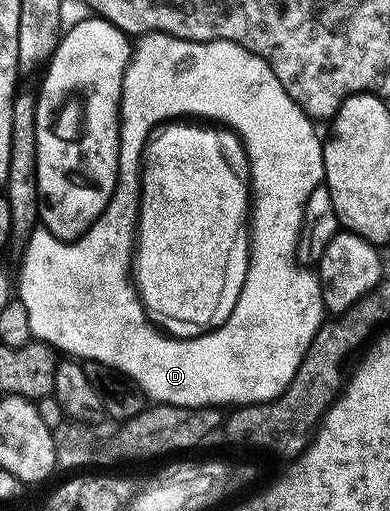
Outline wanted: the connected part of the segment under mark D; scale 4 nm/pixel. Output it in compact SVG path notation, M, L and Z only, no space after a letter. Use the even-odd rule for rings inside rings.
M150 32L143 34L135 42L132 50L132 60L124 70L122 79L122 95L120 96L120 146L118 147L118 179L114 187L114 195L110 195L110 203L106 203L106 211L98 215L98 219L81 237L74 241L59 241L49 229L37 227L26 238L28 245L24 249L24 258L20 261L20 281L18 277L18 300L26 307L26 316L30 319L30 331L33 338L52 346L61 354L81 362L97 361L103 365L109 365L112 369L122 371L130 375L139 383L141 389L153 402L161 405L219 405L221 407L239 407L241 405L257 405L259 401L272 401L294 379L294 375L300 370L302 359L310 347L316 333L326 320L326 310L322 299L322 287L320 278L311 268L303 267L296 262L296 244L299 233L303 227L303 213L306 211L306 201L310 193L322 184L324 179L324 146L322 137L316 134L313 118L304 112L294 99L278 83L278 75L258 55L246 51L233 41L187 41L178 39L169 33ZM213 117L216 121L225 121L230 128L236 129L238 136L244 140L244 149L248 152L248 165L256 177L264 177L264 181L251 182L250 185L250 244L248 246L248 270L246 271L246 283L238 295L238 303L234 303L234 311L230 311L226 323L222 323L217 329L209 333L201 333L198 337L181 339L161 331L150 320L144 311L144 305L140 302L140 294L137 293L134 284L134 250L138 240L138 226L140 224L140 179L142 176L142 162L144 160L144 146L148 144L148 136L152 130L173 119L208 119Z

